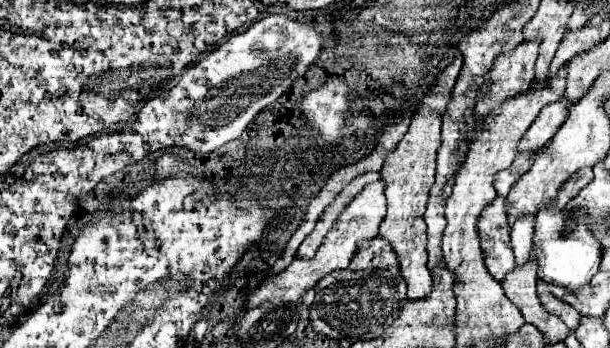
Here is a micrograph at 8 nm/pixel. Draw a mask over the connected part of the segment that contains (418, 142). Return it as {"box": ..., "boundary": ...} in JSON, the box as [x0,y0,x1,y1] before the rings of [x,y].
{"box":[379,52,463,300],"boundary":[[[461,52],[455,54],[453,62],[437,76],[435,86],[429,88],[417,112],[411,118],[407,134],[395,146],[395,150],[387,156],[385,166],[381,170],[381,178],[385,180],[385,196],[387,196],[387,216],[379,226],[379,236],[385,238],[397,258],[403,280],[407,282],[407,300],[421,300],[431,294],[431,272],[427,268],[427,226],[423,224],[423,212],[427,208],[429,190],[435,182],[435,160],[437,148],[441,144],[441,114],[451,98],[453,84],[459,76],[463,64]]]}

